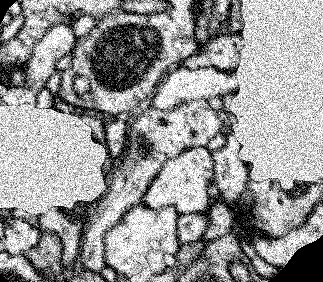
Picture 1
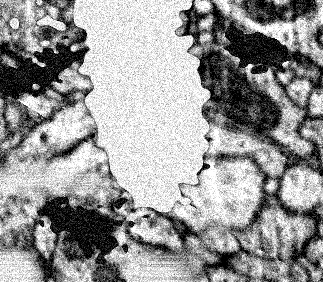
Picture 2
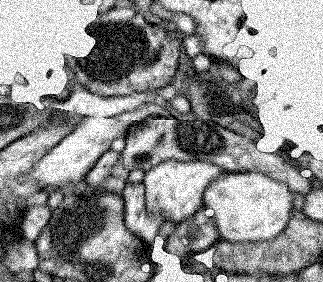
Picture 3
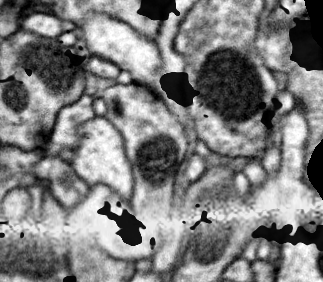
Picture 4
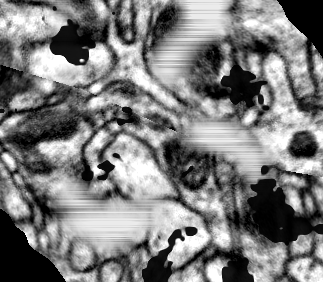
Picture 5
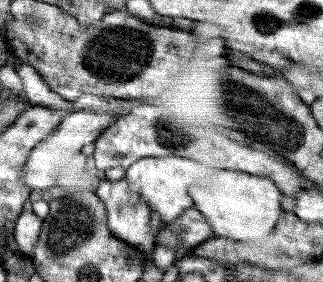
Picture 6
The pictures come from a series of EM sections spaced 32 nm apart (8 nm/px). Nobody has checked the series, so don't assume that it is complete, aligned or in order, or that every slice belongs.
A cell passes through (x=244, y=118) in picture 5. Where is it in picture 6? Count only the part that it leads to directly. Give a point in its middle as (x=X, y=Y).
(x=212, y=48)

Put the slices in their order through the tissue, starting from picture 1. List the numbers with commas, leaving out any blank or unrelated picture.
1, 2, 6, 4, 3, 5

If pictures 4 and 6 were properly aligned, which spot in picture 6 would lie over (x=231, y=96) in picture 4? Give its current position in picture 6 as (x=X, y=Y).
(x=124, y=55)

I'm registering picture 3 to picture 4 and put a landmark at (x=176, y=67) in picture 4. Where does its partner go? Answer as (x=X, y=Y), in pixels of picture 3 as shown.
(x=83, y=100)

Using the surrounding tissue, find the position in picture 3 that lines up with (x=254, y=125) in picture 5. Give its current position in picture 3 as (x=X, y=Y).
(x=199, y=46)

